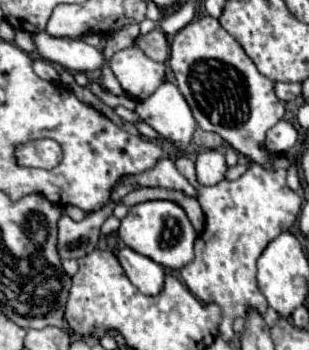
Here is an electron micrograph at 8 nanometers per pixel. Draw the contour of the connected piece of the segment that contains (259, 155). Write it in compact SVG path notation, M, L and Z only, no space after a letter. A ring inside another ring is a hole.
M212 16L196 18L174 36L170 44L170 68L176 76L180 92L184 94L202 130L220 134L232 148L236 148L244 156L250 156L254 162L262 166L270 164L272 158L264 148L264 136L284 116L284 106L274 94L274 82L256 70L254 62L246 56L242 46L220 26L216 18Z

